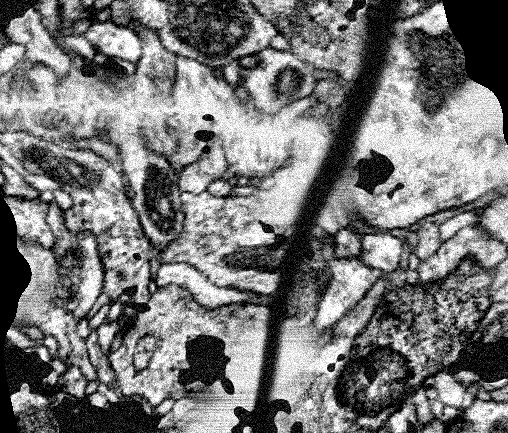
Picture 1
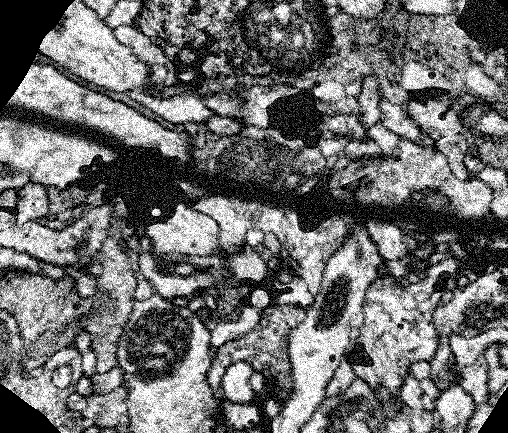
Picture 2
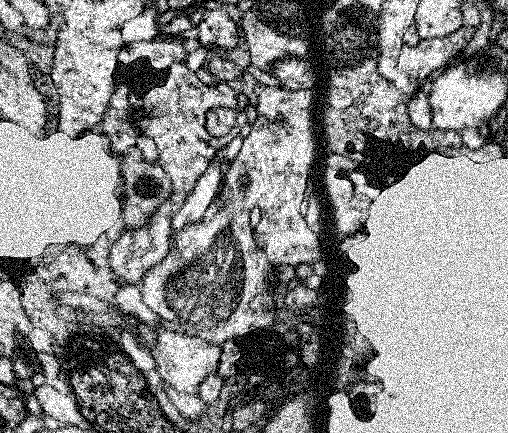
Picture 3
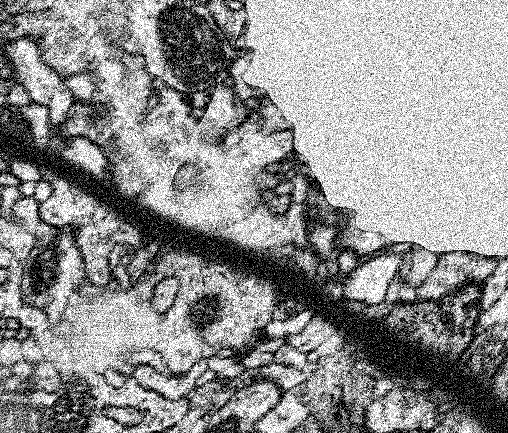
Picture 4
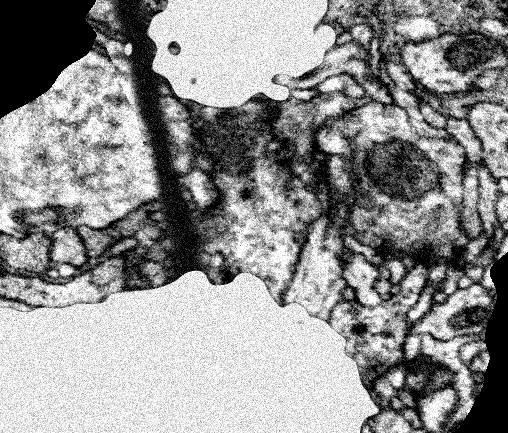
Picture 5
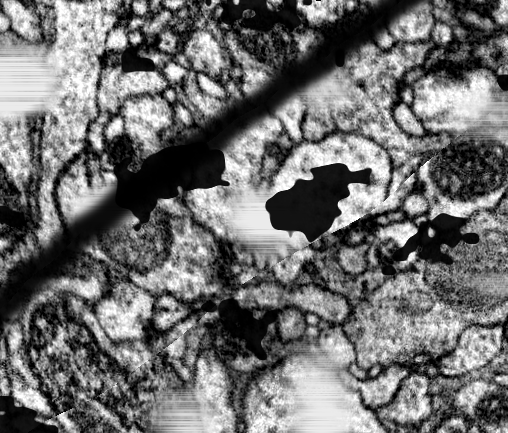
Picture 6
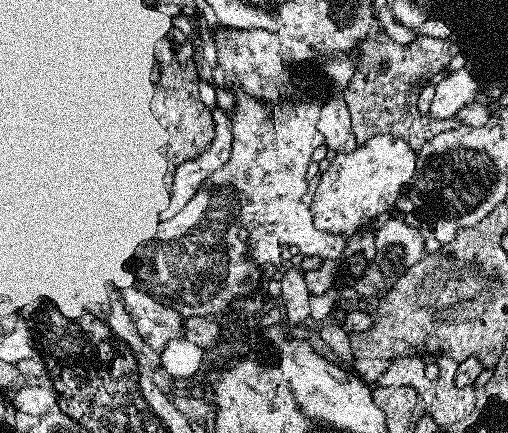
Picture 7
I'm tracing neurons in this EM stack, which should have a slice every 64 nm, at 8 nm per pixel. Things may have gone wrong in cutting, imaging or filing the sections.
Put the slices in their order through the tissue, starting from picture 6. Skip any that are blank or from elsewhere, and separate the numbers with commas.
6, 3, 7, 1, 4, 2, 5

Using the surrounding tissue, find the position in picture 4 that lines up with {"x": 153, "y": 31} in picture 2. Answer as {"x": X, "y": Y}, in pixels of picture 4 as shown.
{"x": 453, "y": 307}

